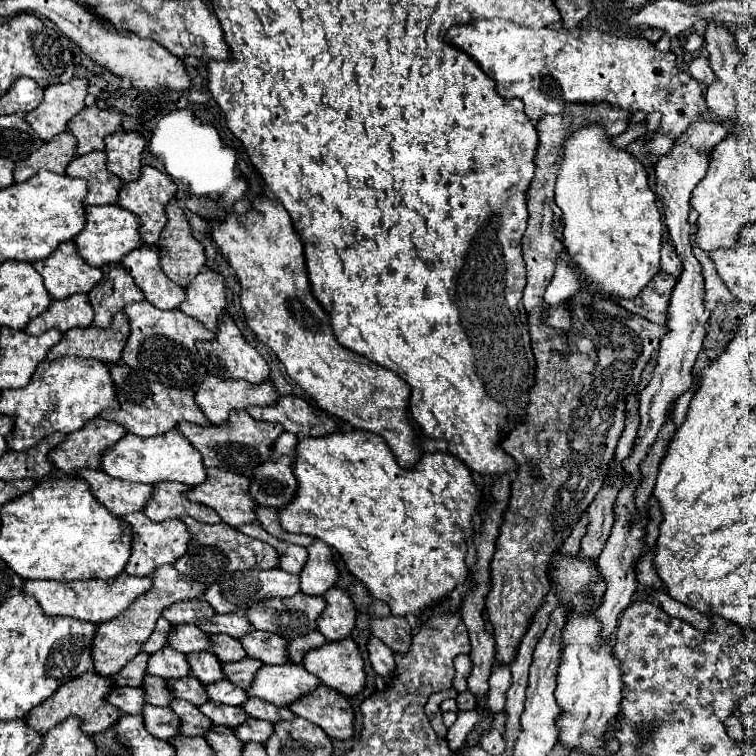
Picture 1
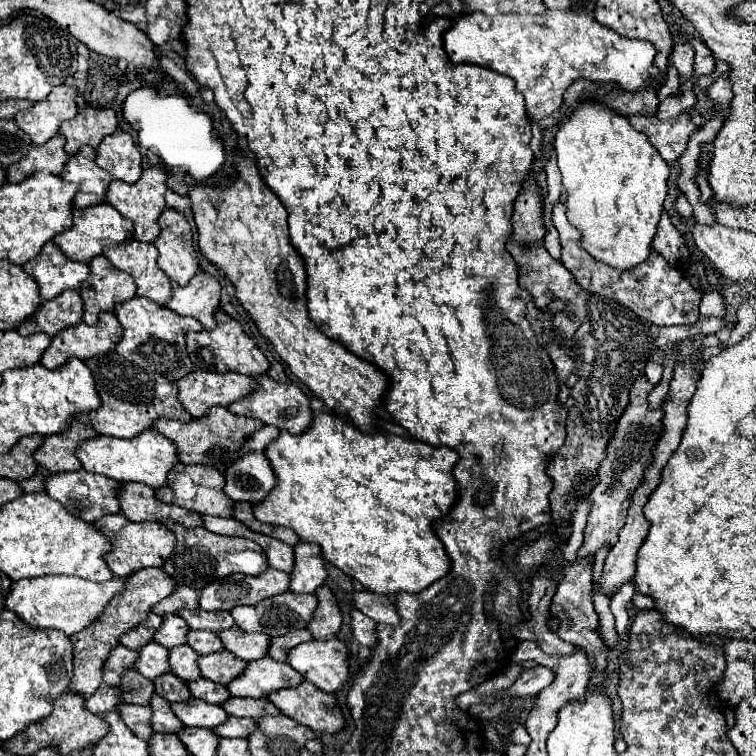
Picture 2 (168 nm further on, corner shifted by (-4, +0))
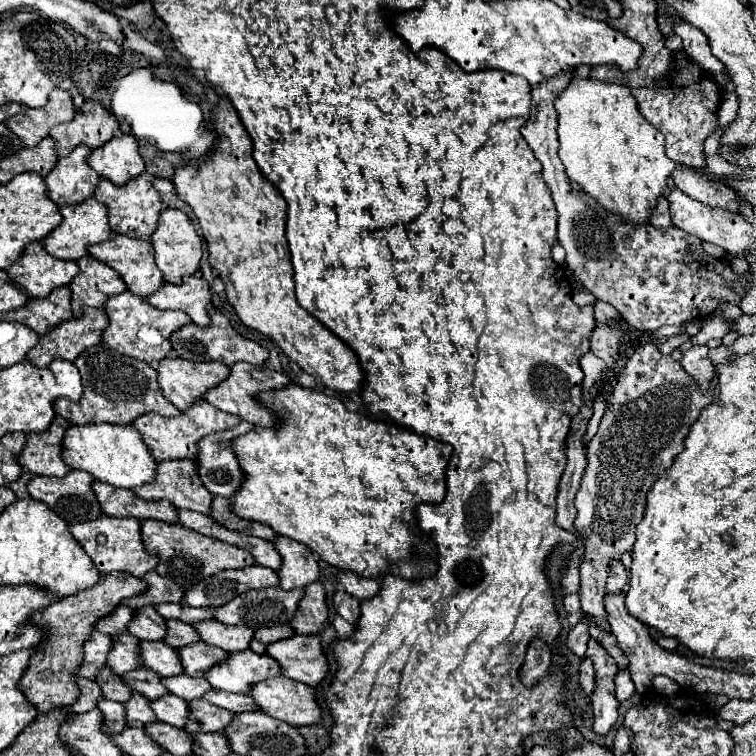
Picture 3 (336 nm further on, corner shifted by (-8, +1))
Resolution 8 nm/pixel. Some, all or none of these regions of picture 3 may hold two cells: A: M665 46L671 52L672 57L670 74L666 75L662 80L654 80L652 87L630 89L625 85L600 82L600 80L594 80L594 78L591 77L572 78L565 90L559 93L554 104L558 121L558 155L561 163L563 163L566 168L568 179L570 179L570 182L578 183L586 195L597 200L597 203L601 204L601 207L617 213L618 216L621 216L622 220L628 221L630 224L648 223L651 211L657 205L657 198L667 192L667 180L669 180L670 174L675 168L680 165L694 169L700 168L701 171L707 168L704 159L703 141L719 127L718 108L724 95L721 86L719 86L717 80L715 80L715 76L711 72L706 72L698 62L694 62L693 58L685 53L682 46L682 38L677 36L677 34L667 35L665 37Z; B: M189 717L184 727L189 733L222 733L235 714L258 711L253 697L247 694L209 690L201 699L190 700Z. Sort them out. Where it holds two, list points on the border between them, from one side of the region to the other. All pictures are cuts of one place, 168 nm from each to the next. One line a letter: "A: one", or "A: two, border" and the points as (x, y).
A: two, border (631, 89), (630, 93), (636, 101), (638, 111), (664, 135), (664, 151), (679, 165)
B: two, border (202, 698), (219, 707), (235, 713)

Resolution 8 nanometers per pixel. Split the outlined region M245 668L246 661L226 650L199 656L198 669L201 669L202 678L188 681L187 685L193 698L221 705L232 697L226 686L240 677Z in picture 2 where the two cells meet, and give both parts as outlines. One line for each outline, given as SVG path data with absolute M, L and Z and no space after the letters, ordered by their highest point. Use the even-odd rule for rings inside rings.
M226 650L198 657L198 669L201 669L202 678L225 686L240 677L245 668L246 661Z
M206 678L188 681L187 685L193 694L193 698L201 699L206 703L221 705L232 697L225 685L221 685L216 681L206 680Z

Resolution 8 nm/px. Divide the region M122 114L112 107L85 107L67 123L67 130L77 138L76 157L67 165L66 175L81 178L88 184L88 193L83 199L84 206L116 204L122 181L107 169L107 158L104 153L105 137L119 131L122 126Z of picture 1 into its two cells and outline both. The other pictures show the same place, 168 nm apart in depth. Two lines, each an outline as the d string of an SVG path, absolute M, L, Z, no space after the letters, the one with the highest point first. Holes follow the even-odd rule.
M85 107L67 123L67 130L77 138L76 156L104 151L105 137L119 131L122 114L112 107Z
M92 151L74 157L67 165L66 175L81 178L88 184L88 193L83 199L84 206L116 204L122 181L107 169L104 151Z

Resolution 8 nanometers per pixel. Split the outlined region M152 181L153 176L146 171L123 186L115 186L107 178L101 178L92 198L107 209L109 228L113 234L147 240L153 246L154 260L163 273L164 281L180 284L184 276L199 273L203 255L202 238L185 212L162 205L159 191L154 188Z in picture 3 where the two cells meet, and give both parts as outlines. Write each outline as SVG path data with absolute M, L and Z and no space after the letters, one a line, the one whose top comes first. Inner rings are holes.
M146 171L130 182L126 182L123 186L115 186L107 178L99 180L92 198L107 209L109 228L113 234L150 240L150 236L157 229L160 213L165 207L162 205L159 191L154 188L152 181L153 176Z
M166 208L162 209L157 229L150 236L148 242L153 246L154 260L161 273L164 281L172 284L180 284L184 276L196 275L199 273L200 260L203 255L202 238L195 231L193 222L189 216L181 210Z

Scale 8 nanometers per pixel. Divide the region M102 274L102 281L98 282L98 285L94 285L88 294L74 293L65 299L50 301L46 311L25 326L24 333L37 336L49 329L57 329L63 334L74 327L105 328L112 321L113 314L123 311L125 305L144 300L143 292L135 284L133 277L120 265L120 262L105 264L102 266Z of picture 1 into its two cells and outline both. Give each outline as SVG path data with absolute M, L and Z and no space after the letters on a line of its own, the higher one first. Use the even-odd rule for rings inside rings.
M120 262L105 264L102 274L102 281L89 291L88 299L94 313L93 326L105 328L113 314L123 311L128 303L144 300L144 296Z
M74 293L65 299L50 301L46 311L25 326L24 333L37 336L49 329L57 329L63 334L74 327L93 326L93 318L88 294Z

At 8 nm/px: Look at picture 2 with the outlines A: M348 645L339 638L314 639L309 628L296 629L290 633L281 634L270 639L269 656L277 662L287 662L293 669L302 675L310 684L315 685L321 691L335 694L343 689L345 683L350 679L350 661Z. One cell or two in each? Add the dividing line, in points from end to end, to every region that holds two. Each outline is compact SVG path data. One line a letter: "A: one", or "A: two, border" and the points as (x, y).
A: two, border (313, 639), (297, 644), (292, 648), (287, 653), (286, 661)

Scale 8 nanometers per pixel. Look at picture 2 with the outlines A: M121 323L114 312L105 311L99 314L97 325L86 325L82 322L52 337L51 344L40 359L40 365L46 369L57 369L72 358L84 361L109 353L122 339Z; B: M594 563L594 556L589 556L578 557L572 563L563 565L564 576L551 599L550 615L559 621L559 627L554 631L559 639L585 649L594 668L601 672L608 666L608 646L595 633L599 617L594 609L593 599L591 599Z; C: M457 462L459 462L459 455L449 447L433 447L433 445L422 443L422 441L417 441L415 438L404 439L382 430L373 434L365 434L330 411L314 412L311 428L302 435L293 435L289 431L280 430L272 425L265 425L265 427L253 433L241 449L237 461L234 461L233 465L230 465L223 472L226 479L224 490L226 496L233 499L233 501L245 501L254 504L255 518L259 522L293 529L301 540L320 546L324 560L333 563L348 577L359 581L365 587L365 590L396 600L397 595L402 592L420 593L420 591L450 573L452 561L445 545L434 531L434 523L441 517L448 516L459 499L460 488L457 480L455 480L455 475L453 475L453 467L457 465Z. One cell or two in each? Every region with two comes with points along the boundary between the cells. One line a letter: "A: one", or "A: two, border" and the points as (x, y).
A: one
B: one
C: two, border (281, 430), (264, 449), (275, 476), (275, 485), (262, 500), (254, 504)

